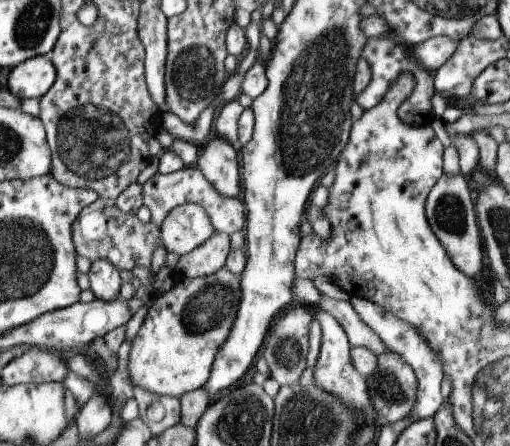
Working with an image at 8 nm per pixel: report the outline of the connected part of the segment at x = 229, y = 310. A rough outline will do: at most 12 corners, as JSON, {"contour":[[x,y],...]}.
{"contour":[[226,266],[154,298],[128,354],[134,388],[208,382],[240,308]]}

